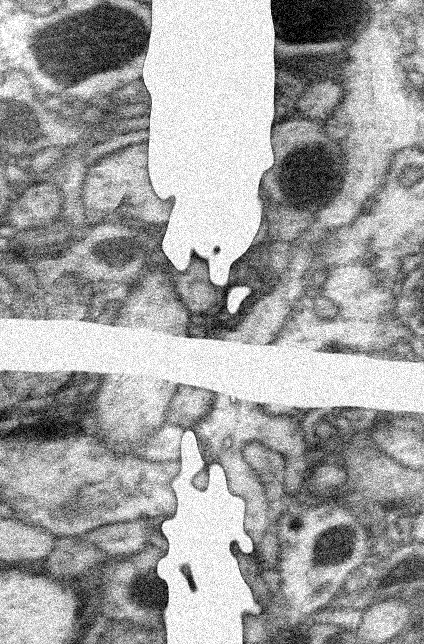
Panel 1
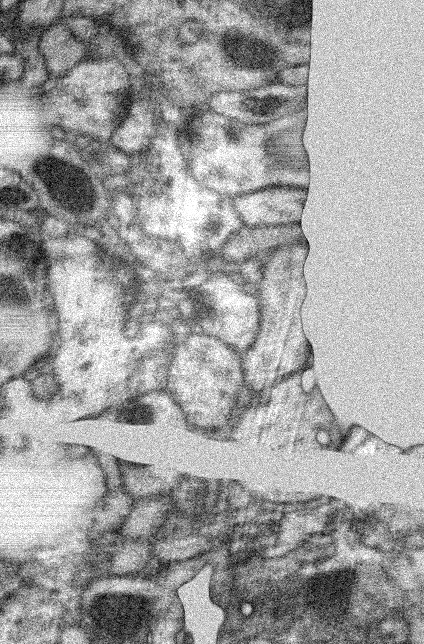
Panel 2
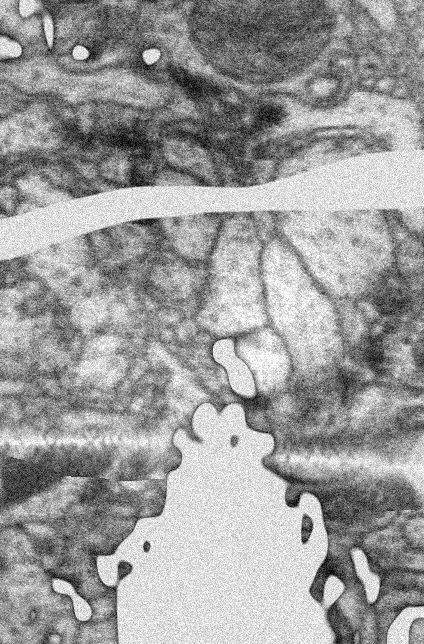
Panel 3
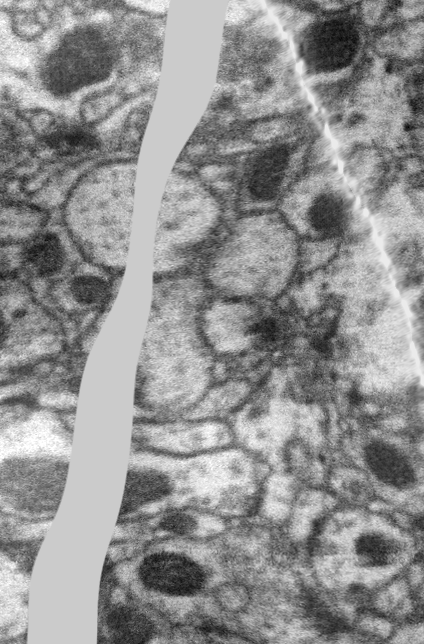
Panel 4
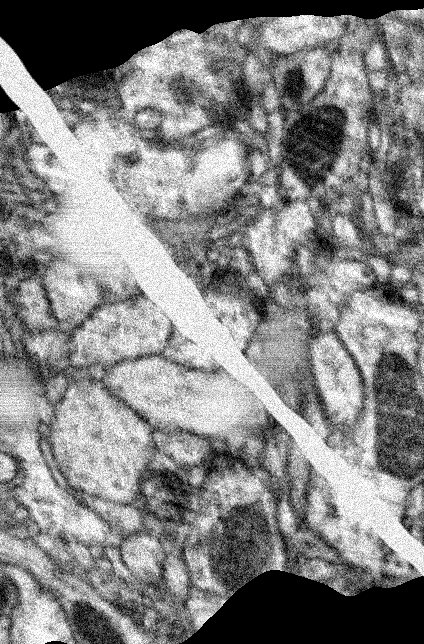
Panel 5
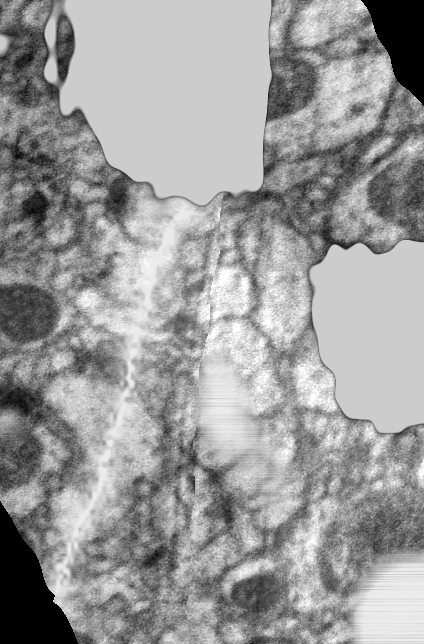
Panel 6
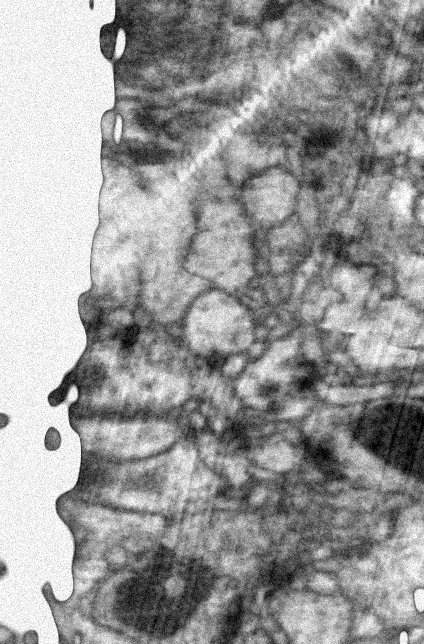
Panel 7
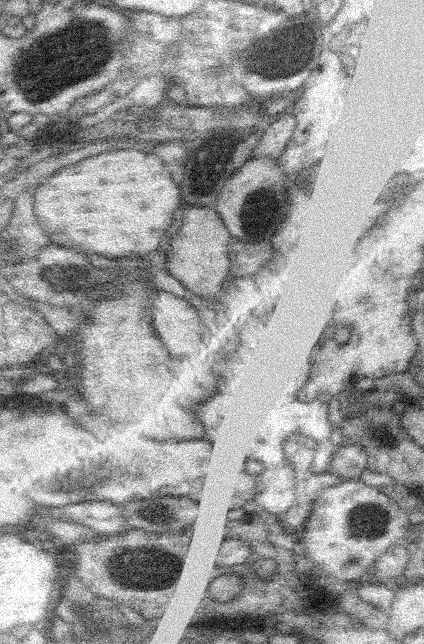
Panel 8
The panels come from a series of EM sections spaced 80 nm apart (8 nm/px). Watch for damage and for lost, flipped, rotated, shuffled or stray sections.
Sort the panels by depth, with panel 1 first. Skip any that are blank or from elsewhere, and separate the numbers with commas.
1, 8, 4, 2, 6, 5, 3, 7

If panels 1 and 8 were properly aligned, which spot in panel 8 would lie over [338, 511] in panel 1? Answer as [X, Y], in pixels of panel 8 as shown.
[364, 491]

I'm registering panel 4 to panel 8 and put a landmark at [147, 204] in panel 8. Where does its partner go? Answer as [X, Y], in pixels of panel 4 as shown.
[180, 223]

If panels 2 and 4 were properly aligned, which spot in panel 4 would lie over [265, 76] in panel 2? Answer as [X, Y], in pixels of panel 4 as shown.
[154, 549]

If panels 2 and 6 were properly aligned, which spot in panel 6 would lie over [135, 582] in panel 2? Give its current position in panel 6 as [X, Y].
[259, 556]

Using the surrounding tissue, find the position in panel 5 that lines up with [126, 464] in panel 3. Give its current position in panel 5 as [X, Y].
[324, 197]

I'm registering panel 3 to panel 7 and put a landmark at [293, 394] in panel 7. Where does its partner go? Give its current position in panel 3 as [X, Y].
[169, 421]

